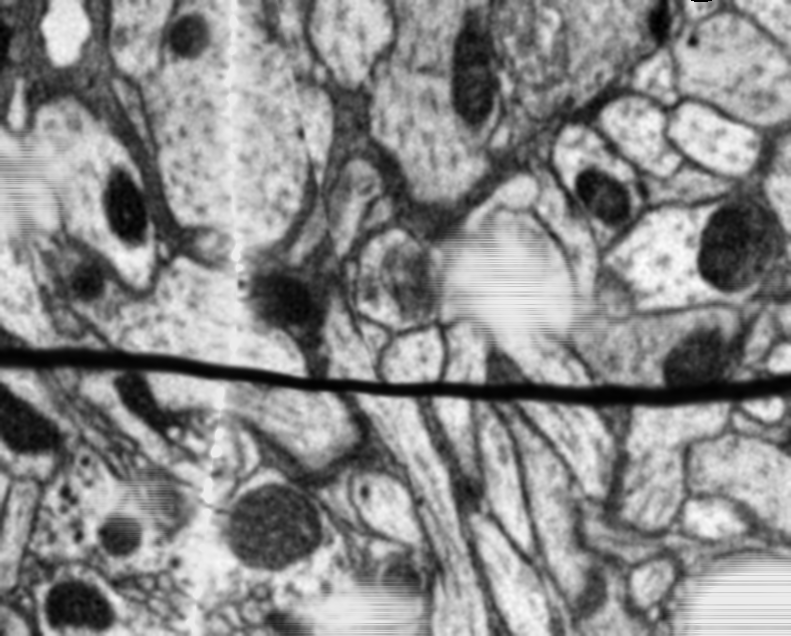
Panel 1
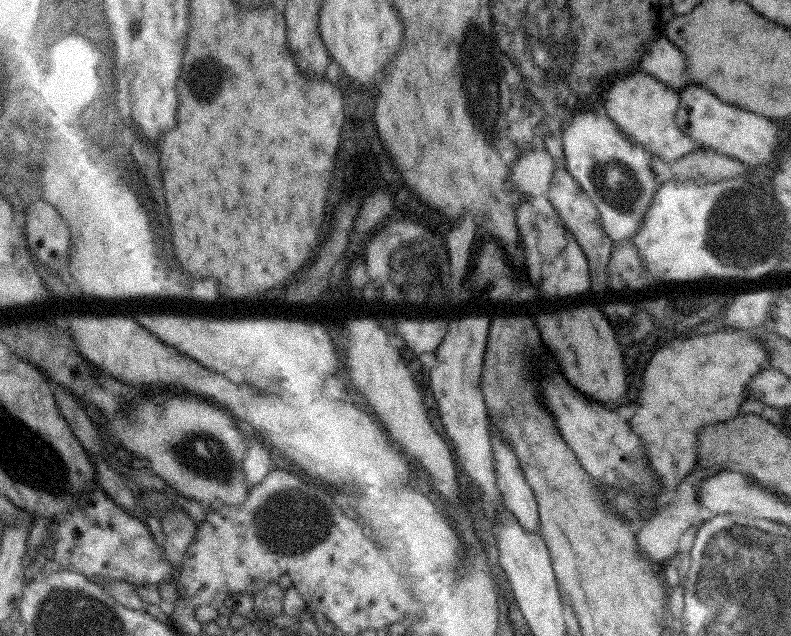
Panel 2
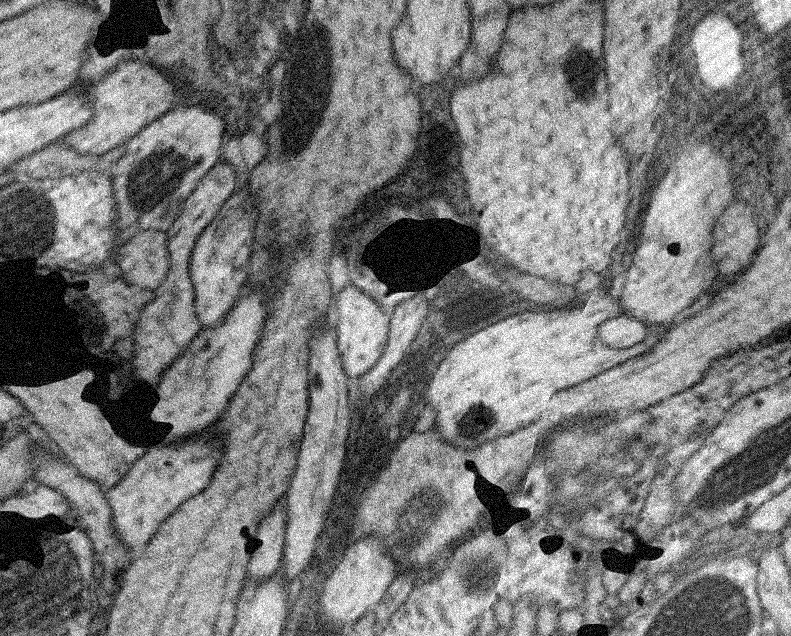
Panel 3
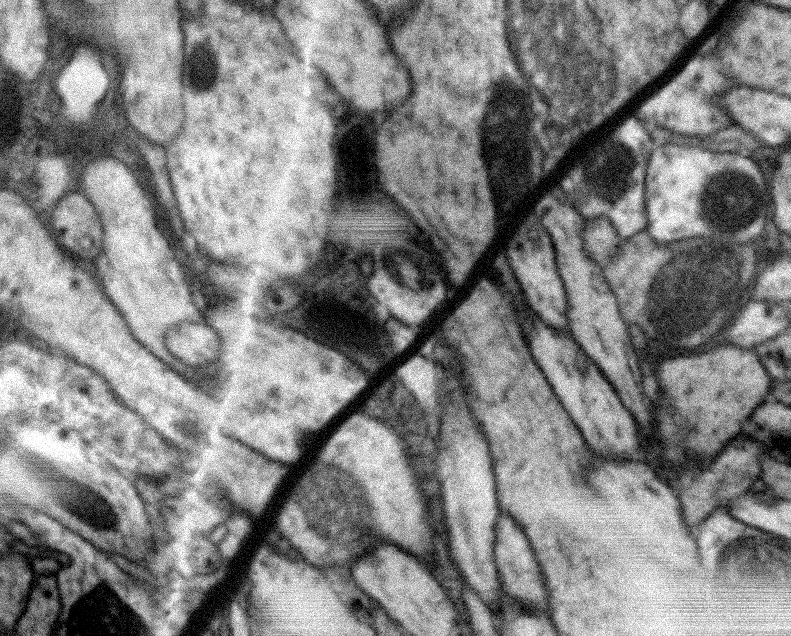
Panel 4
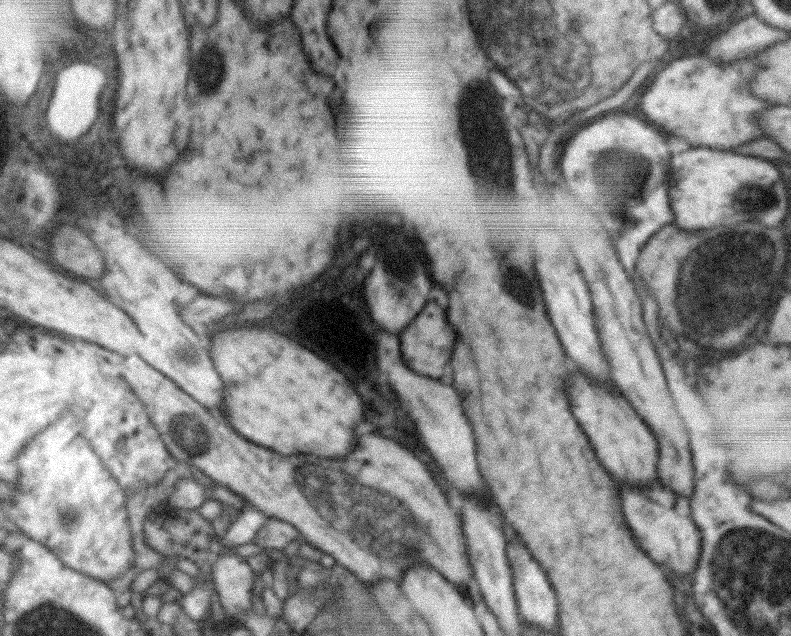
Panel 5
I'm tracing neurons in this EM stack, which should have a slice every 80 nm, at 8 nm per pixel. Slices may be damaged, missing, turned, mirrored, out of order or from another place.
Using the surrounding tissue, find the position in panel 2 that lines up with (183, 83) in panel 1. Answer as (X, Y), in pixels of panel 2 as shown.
(192, 120)

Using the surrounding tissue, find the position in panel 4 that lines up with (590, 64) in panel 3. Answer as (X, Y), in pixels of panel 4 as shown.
(193, 53)

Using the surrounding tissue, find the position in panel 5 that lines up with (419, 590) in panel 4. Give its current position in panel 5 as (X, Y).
(439, 591)

